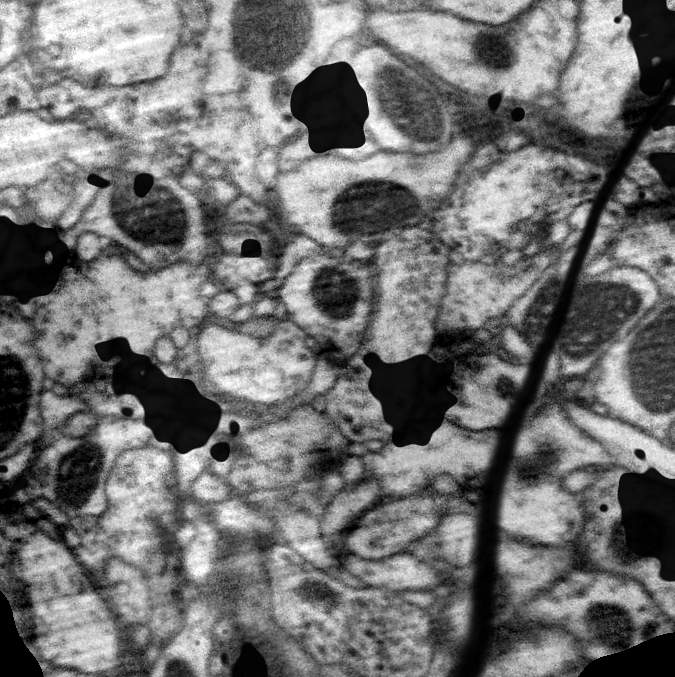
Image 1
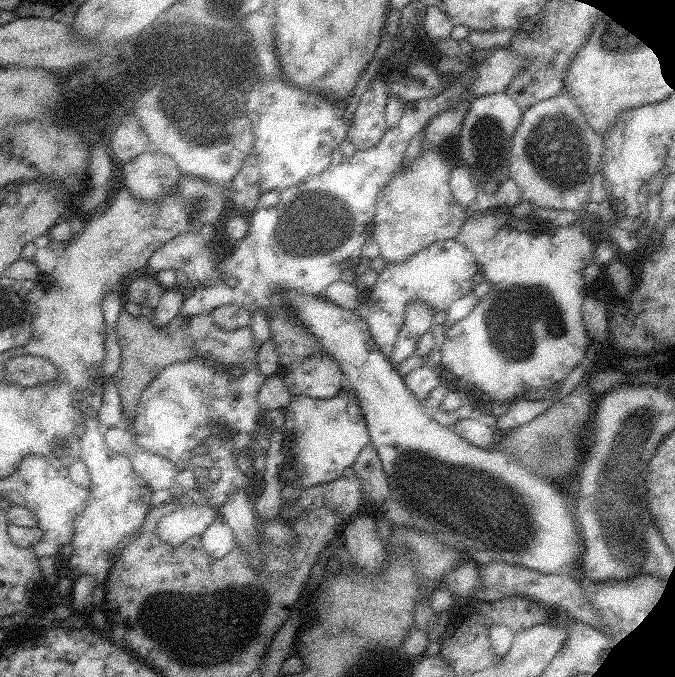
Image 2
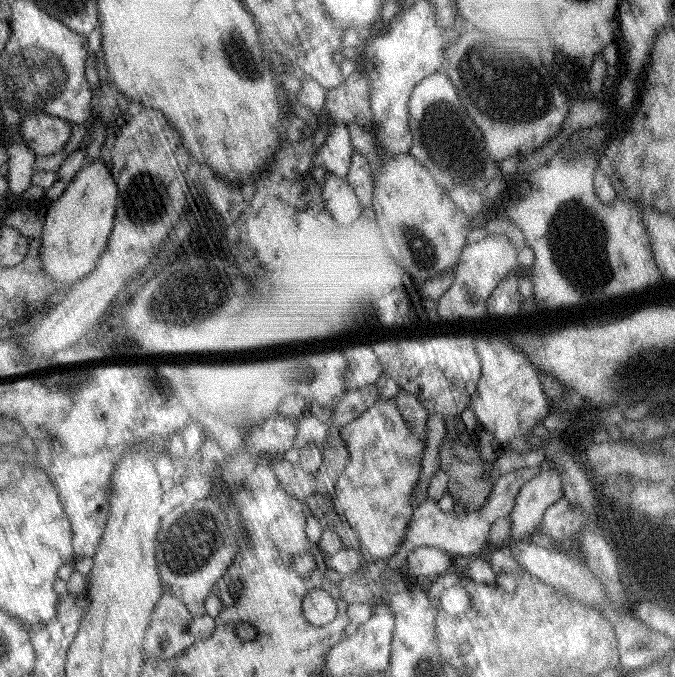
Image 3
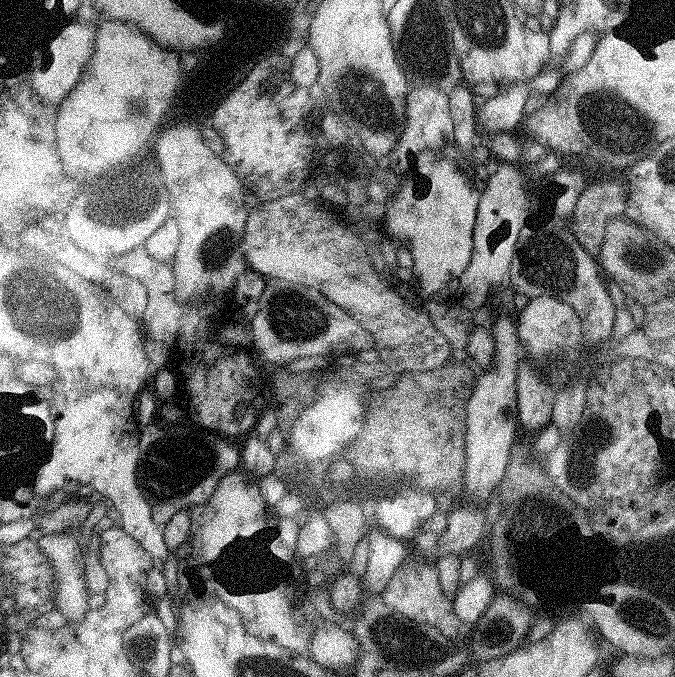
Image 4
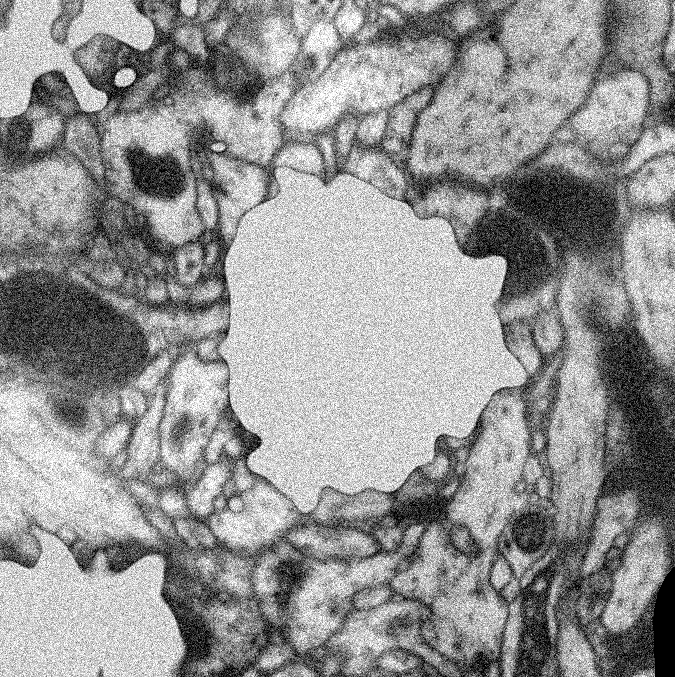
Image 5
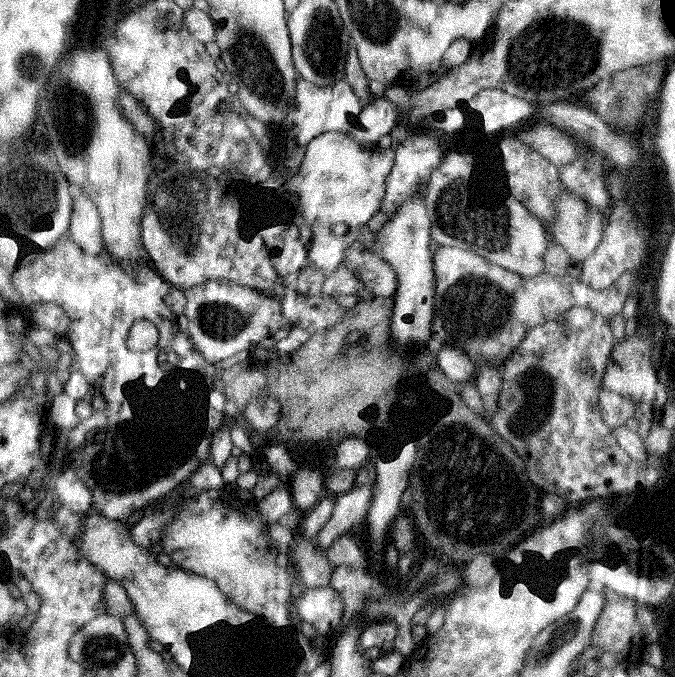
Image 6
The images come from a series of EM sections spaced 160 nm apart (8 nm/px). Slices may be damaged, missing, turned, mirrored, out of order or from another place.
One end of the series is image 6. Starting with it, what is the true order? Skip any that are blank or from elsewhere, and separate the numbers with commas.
6, 4, 1, 3, 2, 5

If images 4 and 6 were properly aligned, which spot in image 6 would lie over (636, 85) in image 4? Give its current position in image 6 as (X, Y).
(561, 4)

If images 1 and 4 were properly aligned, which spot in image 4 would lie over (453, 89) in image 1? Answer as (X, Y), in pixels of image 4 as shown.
(129, 163)

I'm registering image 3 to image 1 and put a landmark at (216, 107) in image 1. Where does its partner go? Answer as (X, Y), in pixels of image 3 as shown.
(123, 436)

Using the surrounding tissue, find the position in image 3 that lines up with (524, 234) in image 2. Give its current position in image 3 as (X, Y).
(529, 175)

